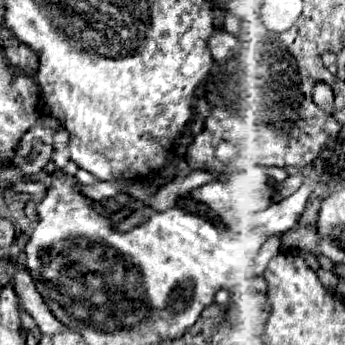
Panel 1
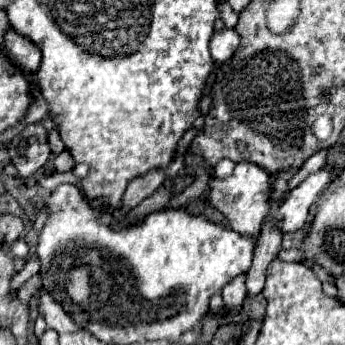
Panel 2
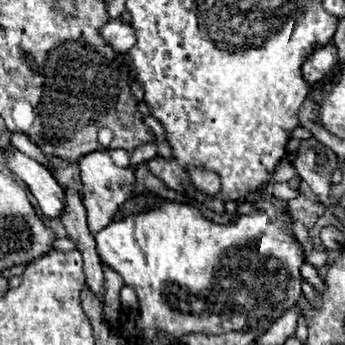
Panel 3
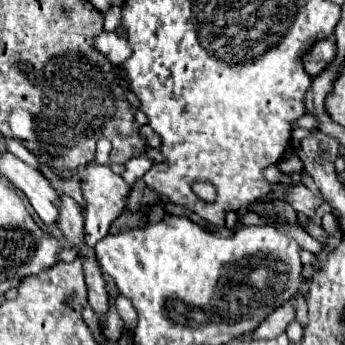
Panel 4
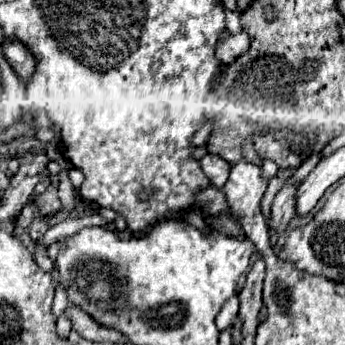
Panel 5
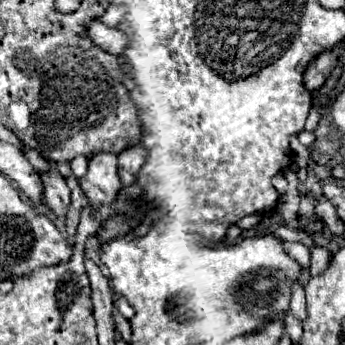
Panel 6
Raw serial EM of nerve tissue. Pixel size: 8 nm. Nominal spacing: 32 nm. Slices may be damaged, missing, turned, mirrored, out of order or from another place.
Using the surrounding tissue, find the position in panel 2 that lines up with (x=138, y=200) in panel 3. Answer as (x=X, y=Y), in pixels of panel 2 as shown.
(x=208, y=211)

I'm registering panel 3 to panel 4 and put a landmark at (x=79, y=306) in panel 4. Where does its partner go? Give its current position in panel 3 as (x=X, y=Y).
(x=81, y=295)

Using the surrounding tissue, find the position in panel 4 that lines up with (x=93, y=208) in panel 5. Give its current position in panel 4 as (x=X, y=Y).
(x=259, y=207)

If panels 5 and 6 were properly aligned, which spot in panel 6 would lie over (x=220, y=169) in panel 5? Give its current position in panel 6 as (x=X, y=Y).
(x=127, y=161)

